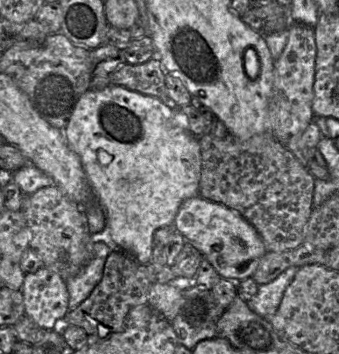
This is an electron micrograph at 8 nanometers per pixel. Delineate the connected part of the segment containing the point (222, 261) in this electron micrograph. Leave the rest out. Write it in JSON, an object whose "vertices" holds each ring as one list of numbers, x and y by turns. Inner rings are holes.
{"vertices":[[200,196,188,198,181,204,173,226,186,241,191,242,203,254,221,278,229,279,236,285,242,280,252,277,260,259,267,253,264,241,259,233,238,211]]}

